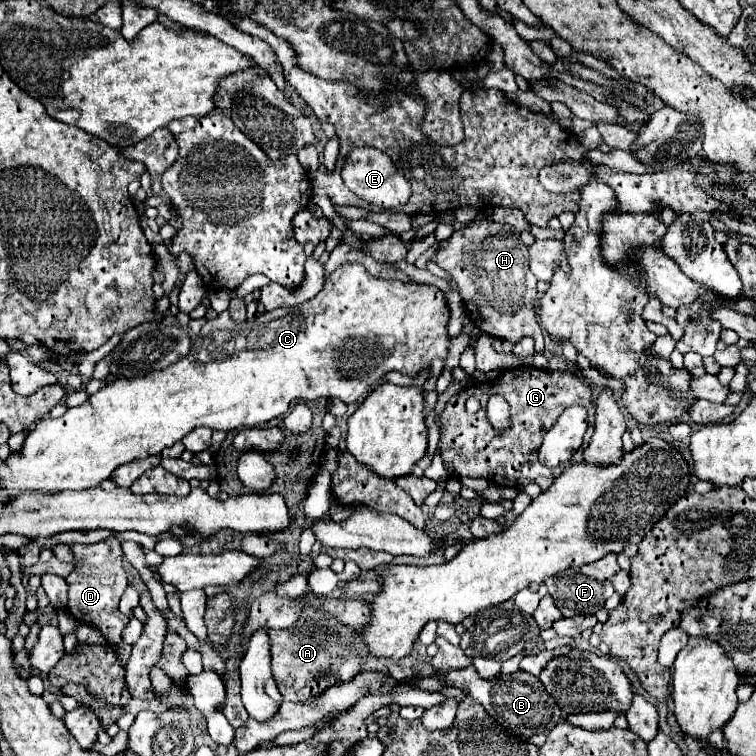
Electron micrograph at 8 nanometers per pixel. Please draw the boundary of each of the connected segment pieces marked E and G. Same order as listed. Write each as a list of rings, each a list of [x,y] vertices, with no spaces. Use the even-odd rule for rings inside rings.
[[[353,148],[345,158],[341,178],[349,190],[353,190],[363,200],[381,208],[397,208],[405,204],[411,196],[409,182],[397,172],[391,158],[387,158],[387,154],[375,148]]]
[[[521,366],[499,374],[493,382],[471,384],[469,388],[455,394],[440,413],[443,462],[445,466],[455,468],[455,474],[461,478],[463,476],[489,478],[491,484],[511,486],[511,488],[523,488],[531,482],[537,482],[539,488],[545,492],[553,484],[553,480],[565,470],[565,466],[547,468],[539,462],[537,452],[543,442],[543,436],[563,414],[563,410],[573,404],[581,404],[589,410],[589,420],[587,420],[589,426],[585,432],[585,446],[587,446],[593,434],[595,402],[591,398],[591,390],[587,388],[587,384],[575,378],[573,374]],[[493,394],[503,396],[511,406],[511,430],[507,430],[503,438],[499,438],[499,434],[495,434],[495,430],[487,426],[487,418],[485,418],[485,406]],[[469,396],[475,396],[481,402],[481,408],[475,414],[467,414],[465,410],[465,400]]]

